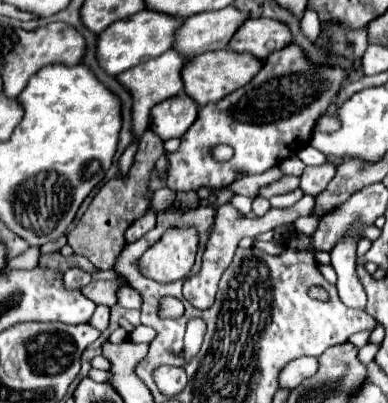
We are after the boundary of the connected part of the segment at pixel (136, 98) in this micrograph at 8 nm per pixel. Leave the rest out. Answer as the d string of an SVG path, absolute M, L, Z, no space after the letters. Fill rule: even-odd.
M164 52L162 56L158 58L152 58L144 64L138 64L122 74L116 76L116 80L130 92L132 96L132 142L126 146L124 154L120 156L120 174L122 172L128 172L132 162L134 162L134 154L138 150L138 142L140 142L140 136L144 134L144 130L150 126L150 108L156 106L158 102L166 100L166 98L172 98L176 96L178 92L182 92L182 78L180 78L180 70L184 66L184 58L174 54L174 52Z

